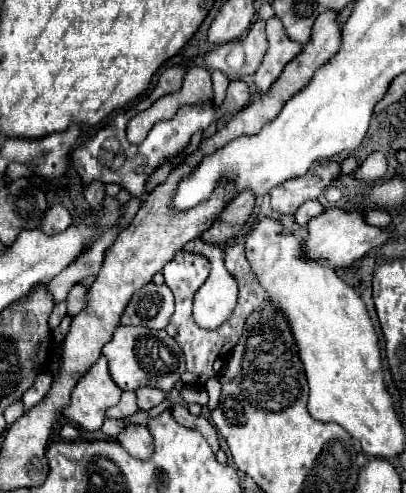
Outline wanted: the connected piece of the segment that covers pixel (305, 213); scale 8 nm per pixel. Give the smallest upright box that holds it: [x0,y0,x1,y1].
[294,200,324,226]

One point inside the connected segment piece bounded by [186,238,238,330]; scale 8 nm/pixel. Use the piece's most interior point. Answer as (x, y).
(213, 302)

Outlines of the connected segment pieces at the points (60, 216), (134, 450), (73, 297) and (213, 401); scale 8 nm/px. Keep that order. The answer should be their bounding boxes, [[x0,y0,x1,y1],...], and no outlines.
[[42,204,72,236],[116,424,154,460],[68,284,88,316],[206,378,220,410]]

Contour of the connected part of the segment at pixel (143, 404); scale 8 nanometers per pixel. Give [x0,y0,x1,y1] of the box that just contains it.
[136,386,164,410]

